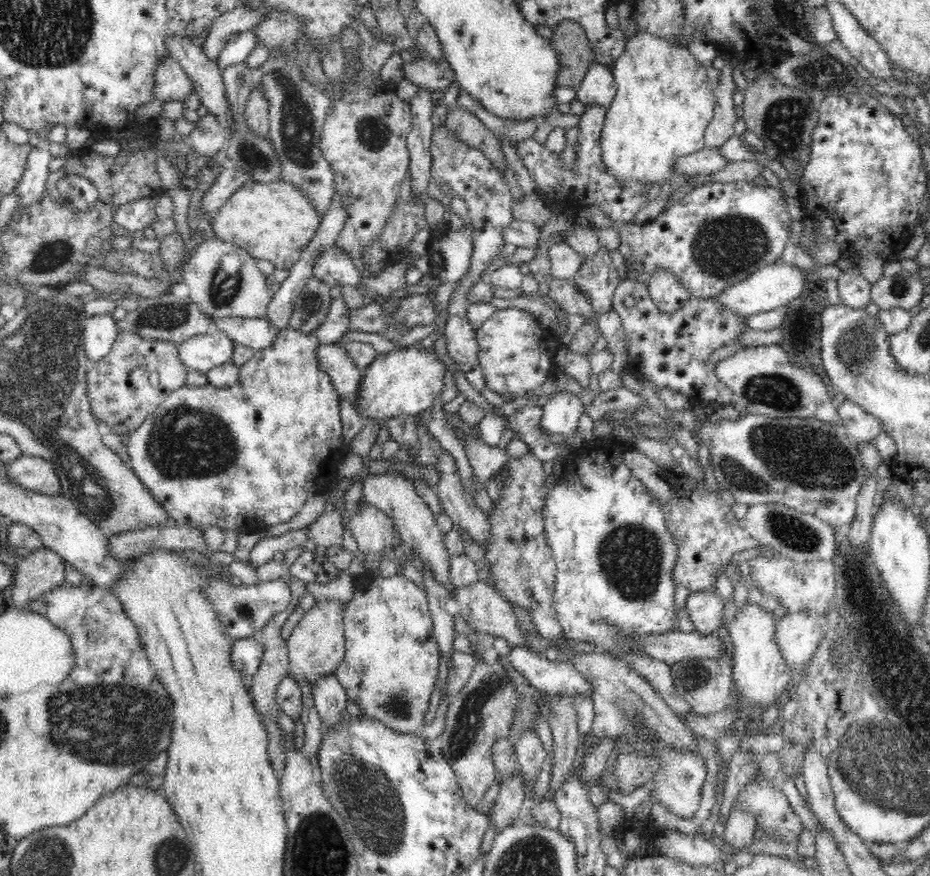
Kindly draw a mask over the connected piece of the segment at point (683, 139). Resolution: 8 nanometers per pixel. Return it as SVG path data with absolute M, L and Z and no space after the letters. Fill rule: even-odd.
M638 33L634 35L627 41L624 53L620 54L620 58L618 58L613 65L612 71L613 78L617 85L617 94L612 104L610 104L610 107L607 108L606 120L604 120L605 124L601 137L602 161L604 161L606 169L608 169L612 175L616 175L618 181L640 181L642 185L652 185L652 183L656 183L658 188L660 188L658 182L662 182L662 180L666 180L674 173L677 173L675 166L681 156L686 156L705 148L705 131L710 125L717 106L714 85L708 80L706 67L696 62L696 58L694 58L685 46L679 43L672 45L672 42L668 41L668 39L662 39L652 33Z

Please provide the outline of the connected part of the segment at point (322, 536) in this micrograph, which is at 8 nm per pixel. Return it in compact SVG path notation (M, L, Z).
M330 503L318 520L308 524L306 529L310 529L310 540L313 540L320 550L332 546L343 548L344 522L342 513L334 503Z

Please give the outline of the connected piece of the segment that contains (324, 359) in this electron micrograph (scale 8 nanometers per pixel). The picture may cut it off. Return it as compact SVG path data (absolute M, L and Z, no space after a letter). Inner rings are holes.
M322 344L317 349L318 364L332 381L336 392L352 405L358 402L358 390L362 382L363 372L349 357L343 345Z

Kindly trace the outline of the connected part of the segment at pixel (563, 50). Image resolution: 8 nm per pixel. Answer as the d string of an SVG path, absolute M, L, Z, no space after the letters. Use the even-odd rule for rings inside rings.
M562 21L552 30L550 45L556 49L561 72L557 86L578 88L582 85L589 67L596 62L586 31L574 21Z

